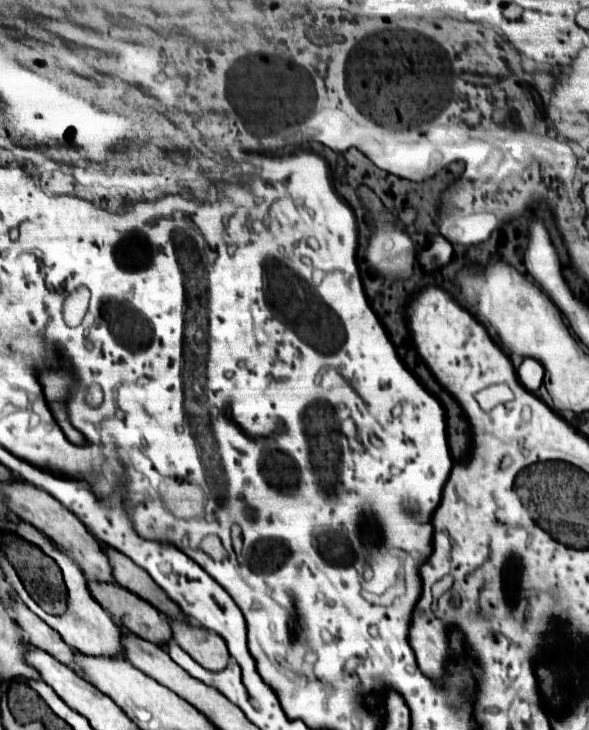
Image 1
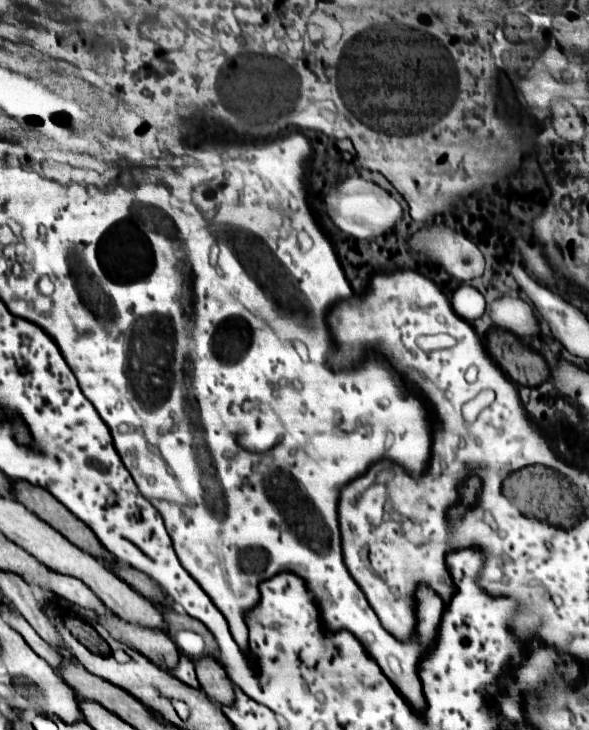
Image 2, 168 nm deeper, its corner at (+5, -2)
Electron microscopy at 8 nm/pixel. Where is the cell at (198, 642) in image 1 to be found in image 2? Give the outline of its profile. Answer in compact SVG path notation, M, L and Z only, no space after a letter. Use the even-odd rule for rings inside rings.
M202 656L194 660L198 682L202 690L220 704L232 704L234 702L234 684L226 676L224 666L214 656Z

